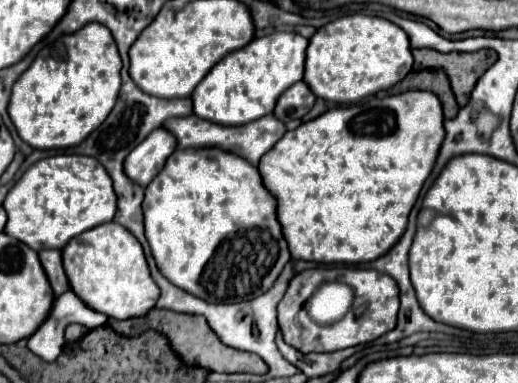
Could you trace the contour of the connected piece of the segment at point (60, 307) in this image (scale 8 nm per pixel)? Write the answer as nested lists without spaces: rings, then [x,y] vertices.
[[[71,290],[57,296],[53,300],[53,308],[45,322],[35,330],[35,334],[29,336],[29,350],[43,358],[45,362],[53,362],[65,344],[65,328],[69,324],[78,323],[92,330],[97,326],[103,326],[107,322],[107,316],[101,312],[91,310],[83,304],[81,298],[77,298]]]

